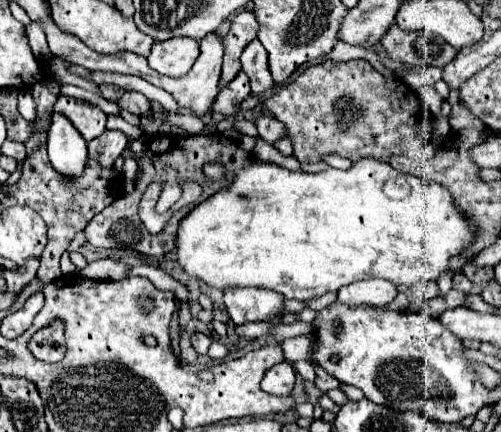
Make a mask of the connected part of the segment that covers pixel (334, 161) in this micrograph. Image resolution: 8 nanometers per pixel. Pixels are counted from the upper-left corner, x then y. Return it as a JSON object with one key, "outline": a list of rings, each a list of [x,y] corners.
{"outline":[[[327,154],[327,156],[323,156],[323,160],[321,160],[321,162],[329,164],[331,168],[343,168],[343,170],[347,170],[347,166],[351,166],[351,164],[353,164],[351,160],[341,158],[339,154]]]}

